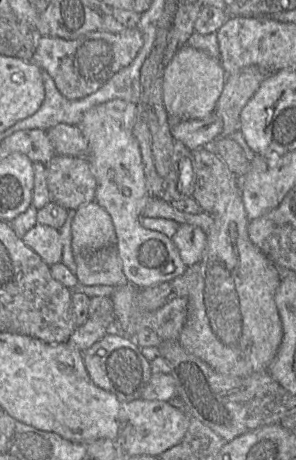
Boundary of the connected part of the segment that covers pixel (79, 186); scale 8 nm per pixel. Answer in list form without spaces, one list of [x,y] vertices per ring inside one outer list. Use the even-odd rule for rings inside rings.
[[[54,155],[43,164],[51,202],[66,210],[77,210],[95,200],[97,183],[87,158]]]

